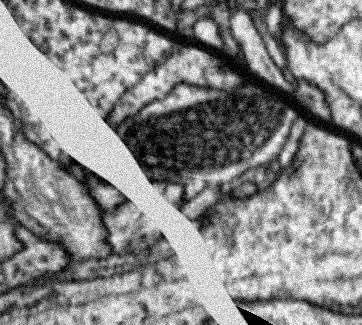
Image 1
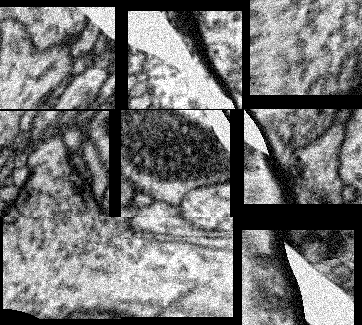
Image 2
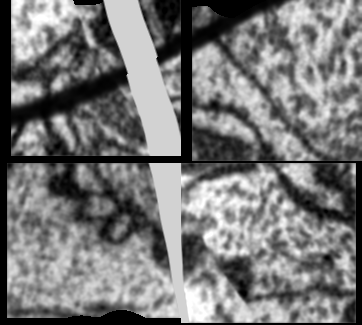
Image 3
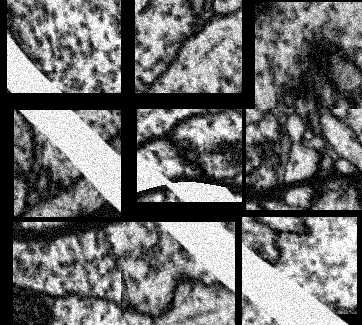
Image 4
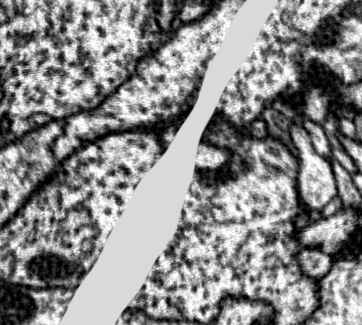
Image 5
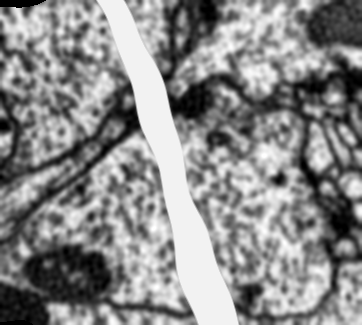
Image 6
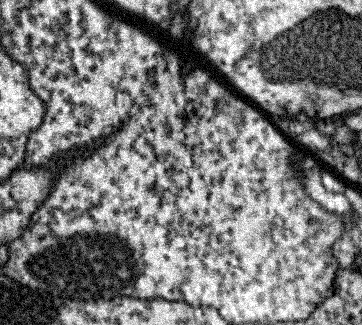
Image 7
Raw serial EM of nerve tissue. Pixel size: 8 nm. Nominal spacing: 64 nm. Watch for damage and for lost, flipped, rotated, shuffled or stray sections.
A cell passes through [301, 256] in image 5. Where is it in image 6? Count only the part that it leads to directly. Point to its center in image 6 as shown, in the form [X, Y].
[345, 247]

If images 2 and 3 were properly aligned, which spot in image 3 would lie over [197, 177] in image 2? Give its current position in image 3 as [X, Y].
[204, 174]

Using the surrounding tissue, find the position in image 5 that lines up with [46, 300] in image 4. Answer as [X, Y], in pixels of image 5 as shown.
[22, 291]

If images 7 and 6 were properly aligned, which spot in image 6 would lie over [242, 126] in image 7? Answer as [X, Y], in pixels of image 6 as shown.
[256, 126]

